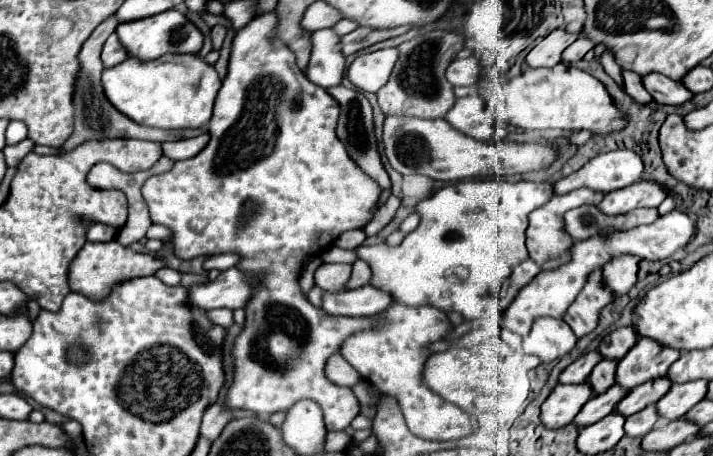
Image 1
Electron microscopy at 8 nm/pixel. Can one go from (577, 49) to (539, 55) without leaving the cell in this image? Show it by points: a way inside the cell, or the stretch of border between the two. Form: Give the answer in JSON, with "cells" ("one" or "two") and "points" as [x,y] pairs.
{"cells":"two","points":[[561,62],[561,55],[563,54],[563,51],[567,47],[569,47],[569,45],[571,45],[573,41],[576,41],[579,38],[579,35]]}

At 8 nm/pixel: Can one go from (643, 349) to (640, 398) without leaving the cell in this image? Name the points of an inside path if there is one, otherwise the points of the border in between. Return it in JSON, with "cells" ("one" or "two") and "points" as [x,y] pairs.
{"cells":"two","points":[[628,392],[635,390],[635,387],[643,386],[645,383],[651,382],[652,380],[666,377]]}

